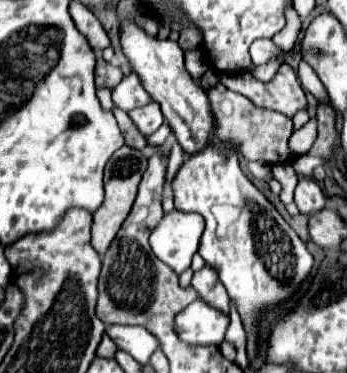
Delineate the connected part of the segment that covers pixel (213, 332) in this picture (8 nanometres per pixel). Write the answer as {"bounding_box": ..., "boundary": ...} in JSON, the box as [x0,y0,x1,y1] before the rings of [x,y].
{"bounding_box":[176,303,228,345],"boundary":[[[190,303],[176,315],[176,333],[190,345],[220,345],[226,337],[228,315],[208,303]]]}

